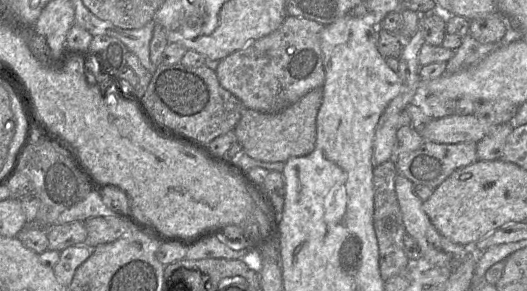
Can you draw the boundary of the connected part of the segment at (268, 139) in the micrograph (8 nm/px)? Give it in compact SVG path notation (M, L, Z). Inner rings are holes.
M315 88L300 98L297 102L277 113L264 113L252 109L244 109L243 114L233 132L236 142L251 158L264 162L286 162L292 157L310 154L315 149L316 117L323 99L323 88Z

